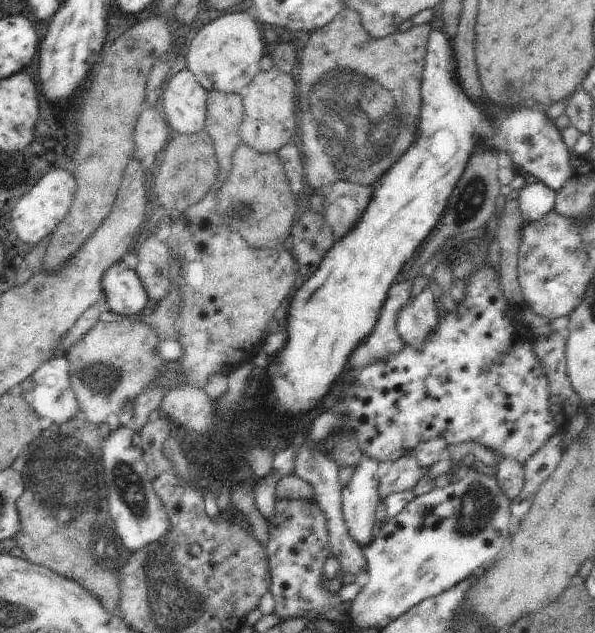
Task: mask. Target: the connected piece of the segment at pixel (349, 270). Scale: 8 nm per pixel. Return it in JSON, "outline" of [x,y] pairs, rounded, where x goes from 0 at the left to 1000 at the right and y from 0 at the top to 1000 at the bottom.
{"outline":[[[728,47],[719,58],[719,76],[713,90],[713,111],[706,128],[709,164],[699,218],[671,254],[659,261],[629,295],[624,318],[602,354],[573,381],[561,384],[546,401],[536,425],[496,461],[484,488],[484,502],[476,521],[484,532],[477,547],[464,556],[449,578],[452,624],[449,640],[462,643],[462,656],[482,662],[486,656],[506,662],[546,632],[563,599],[580,589],[592,558],[618,534],[635,509],[640,487],[652,468],[664,438],[684,415],[692,412],[697,397],[718,373],[726,371],[734,349],[750,332],[755,310],[771,289],[785,256],[803,229],[815,237],[852,242],[876,272],[889,272],[939,302],[963,273],[956,259],[960,239],[945,221],[945,205],[918,180],[918,172],[886,169],[847,172],[818,163],[812,172],[797,161],[773,133],[770,100],[763,92],[763,73],[748,47]]]}

